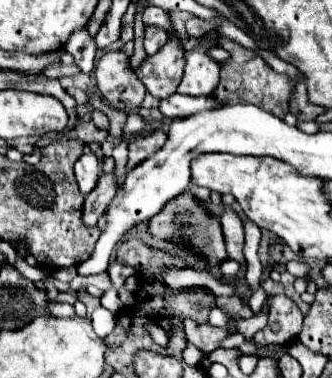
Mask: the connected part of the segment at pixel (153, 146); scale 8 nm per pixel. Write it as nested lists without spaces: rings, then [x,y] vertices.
[[[154,129],[138,139],[134,139],[130,145],[128,145],[128,171],[134,169],[140,161],[144,161],[148,155],[154,155],[166,141],[166,133],[162,129]]]

